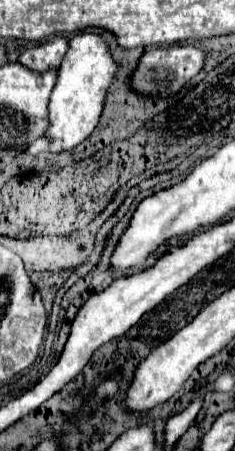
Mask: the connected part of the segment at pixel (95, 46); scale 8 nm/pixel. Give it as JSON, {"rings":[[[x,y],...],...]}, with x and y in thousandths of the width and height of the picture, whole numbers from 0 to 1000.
{"rings":[[[387,69],[319,73],[294,91],[294,113],[268,126],[268,140],[251,144],[251,171],[209,228],[217,282],[200,286],[191,304],[260,308],[277,335],[328,326],[353,308],[370,308],[421,273],[464,193],[498,171],[498,153],[506,144],[481,131],[438,78]]]}

